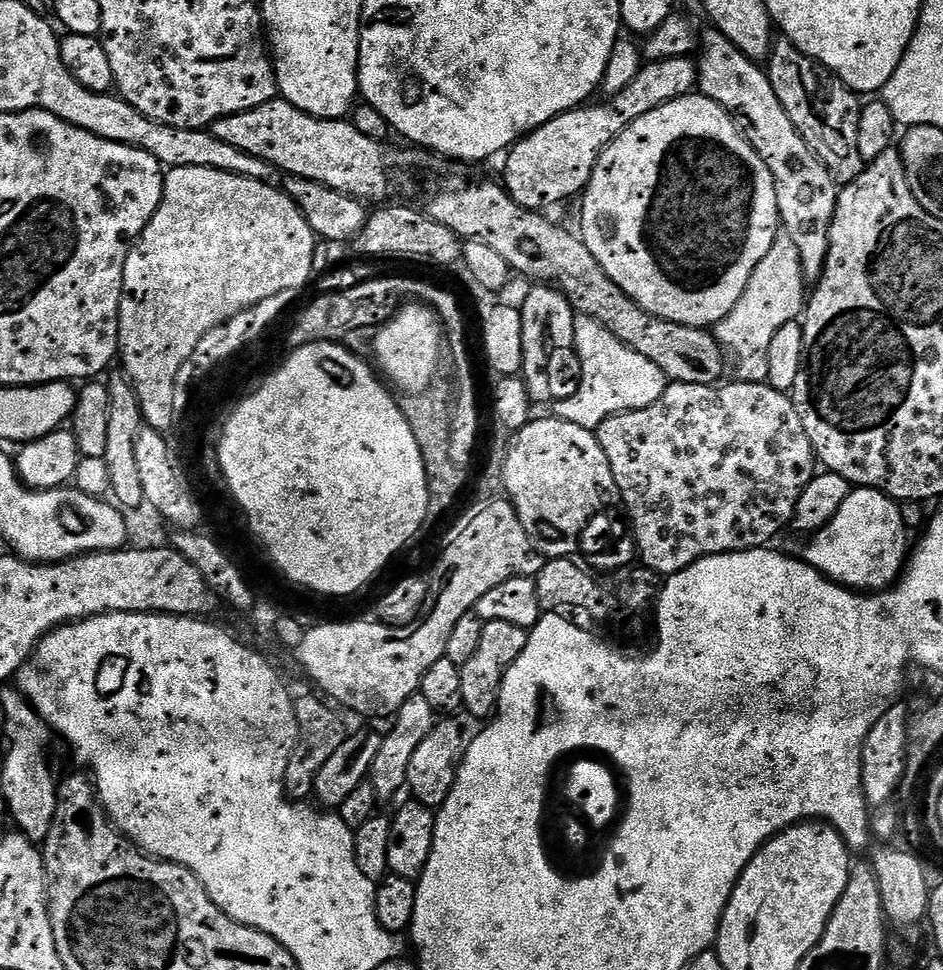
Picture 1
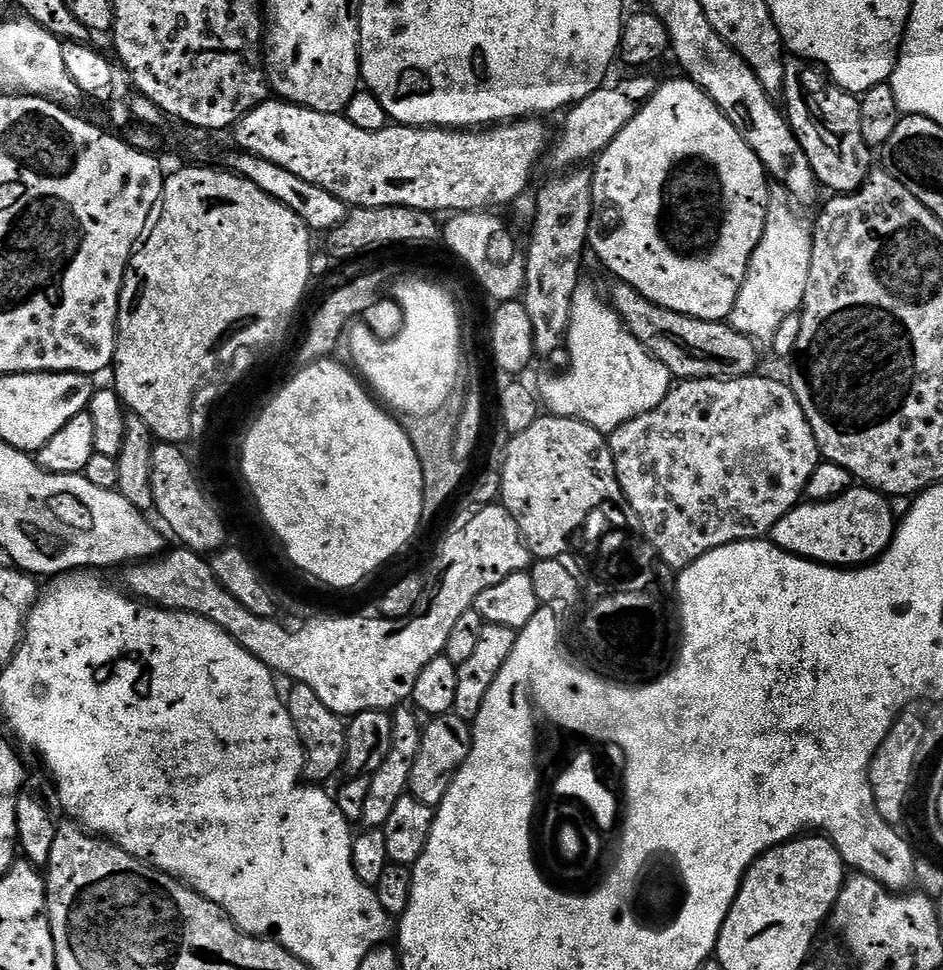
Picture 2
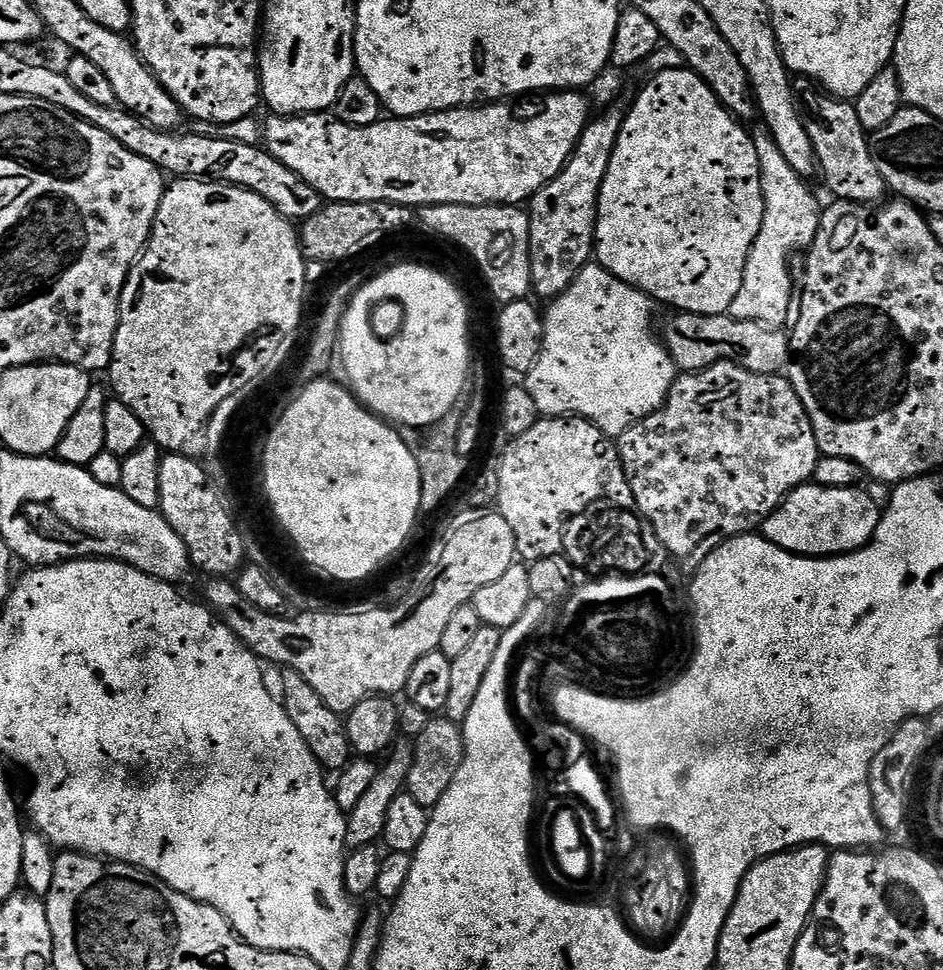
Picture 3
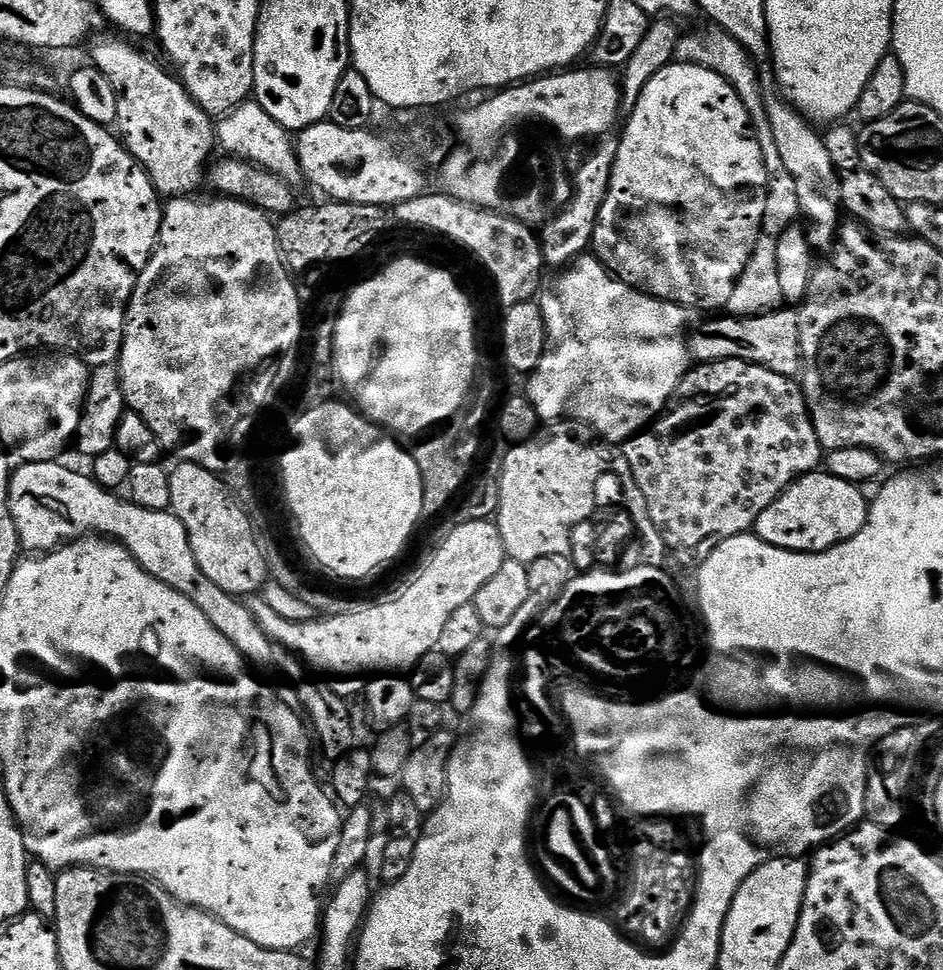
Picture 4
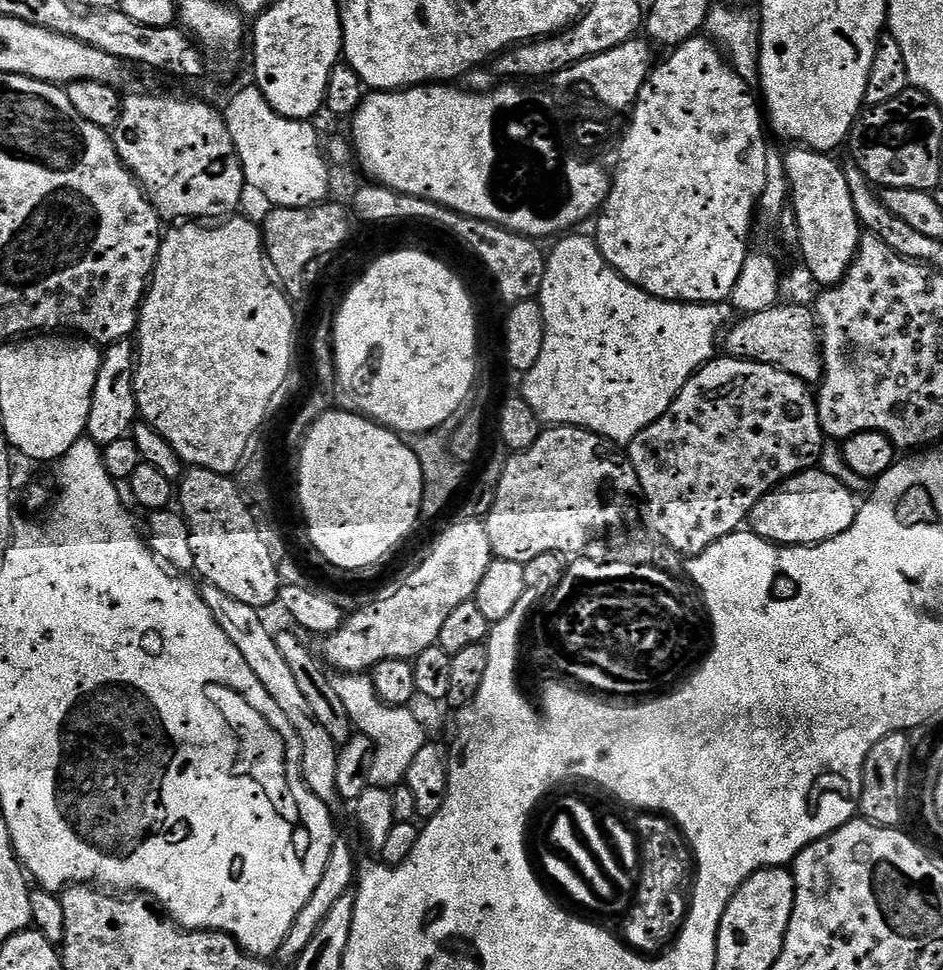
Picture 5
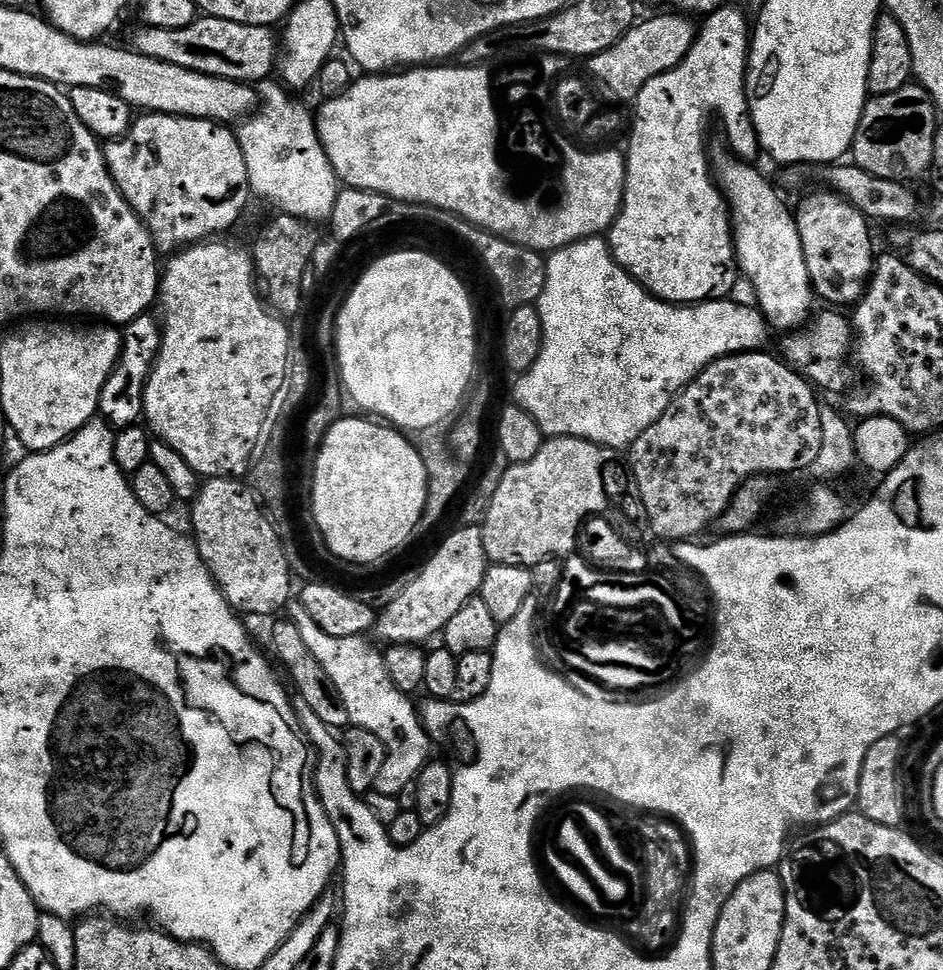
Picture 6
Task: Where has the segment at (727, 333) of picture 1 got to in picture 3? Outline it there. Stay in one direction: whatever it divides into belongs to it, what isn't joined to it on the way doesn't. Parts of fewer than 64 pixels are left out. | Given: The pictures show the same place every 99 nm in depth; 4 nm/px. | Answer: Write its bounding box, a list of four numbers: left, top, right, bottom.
[727,122,822,329]

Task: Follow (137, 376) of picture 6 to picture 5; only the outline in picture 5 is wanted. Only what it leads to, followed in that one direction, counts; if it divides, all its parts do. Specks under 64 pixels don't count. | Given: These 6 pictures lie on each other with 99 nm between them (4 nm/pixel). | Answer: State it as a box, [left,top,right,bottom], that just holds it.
[86,339,138,445]

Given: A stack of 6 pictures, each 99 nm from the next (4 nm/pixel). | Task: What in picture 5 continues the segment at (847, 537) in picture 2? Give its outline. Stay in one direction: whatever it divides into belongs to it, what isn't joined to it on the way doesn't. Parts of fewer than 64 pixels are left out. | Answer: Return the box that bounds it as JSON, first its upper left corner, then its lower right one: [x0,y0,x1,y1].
[750,466,858,546]

